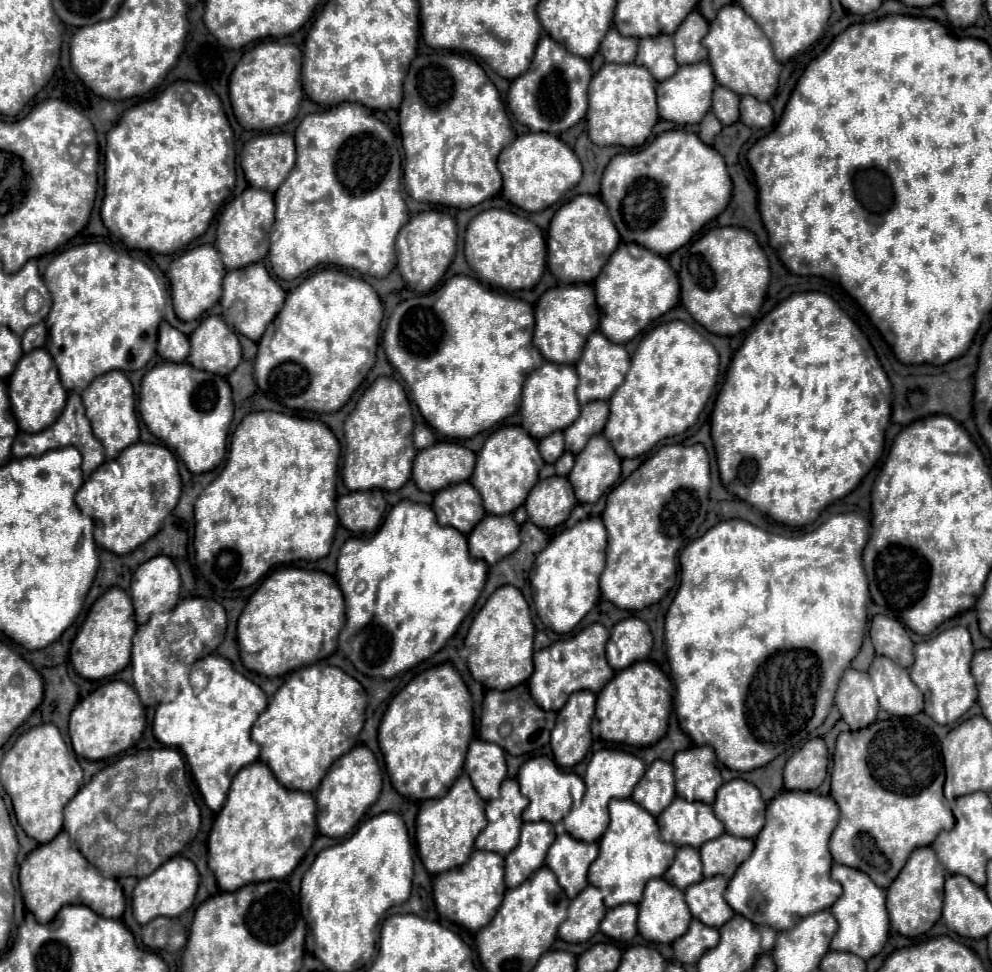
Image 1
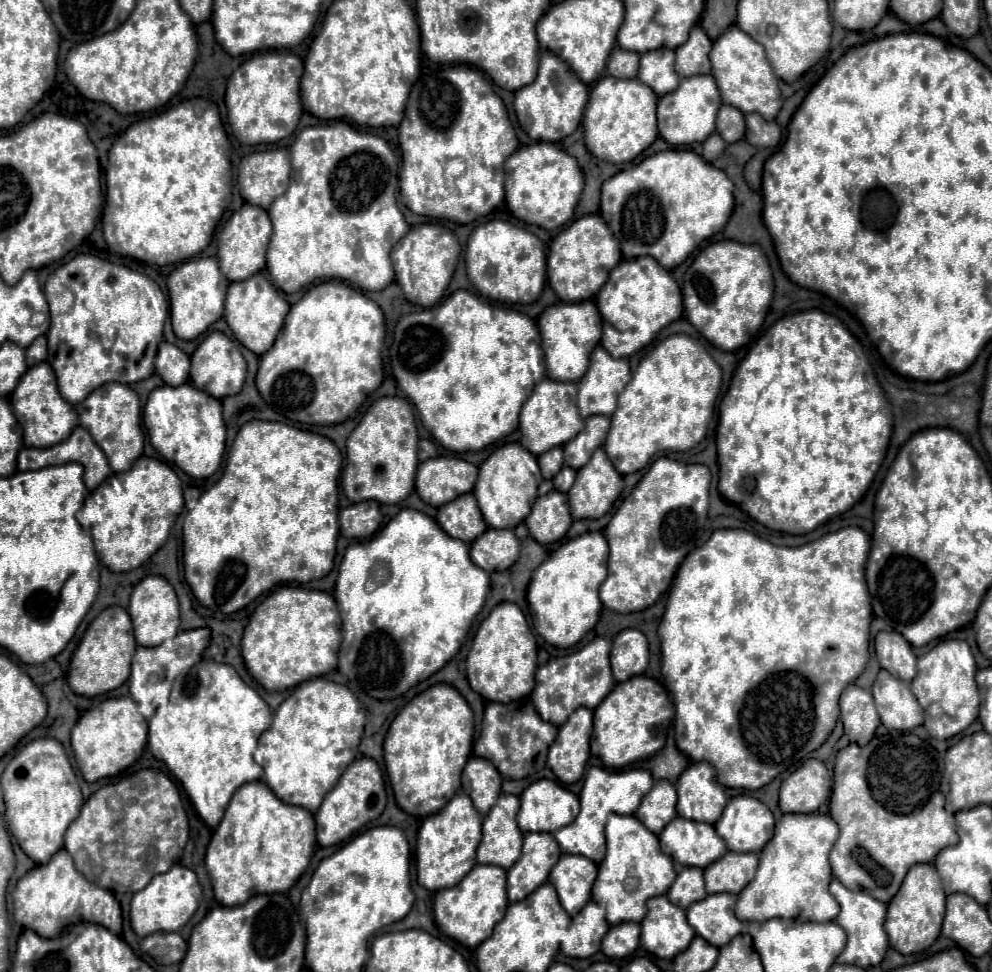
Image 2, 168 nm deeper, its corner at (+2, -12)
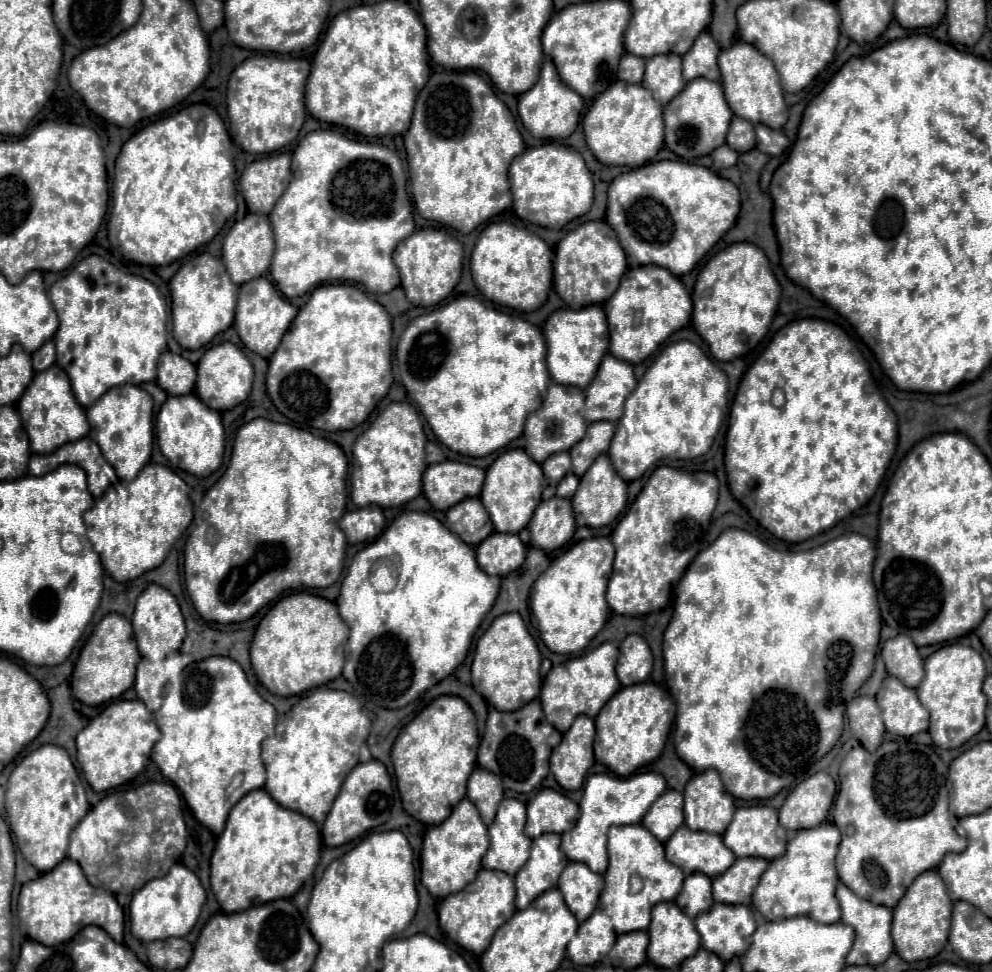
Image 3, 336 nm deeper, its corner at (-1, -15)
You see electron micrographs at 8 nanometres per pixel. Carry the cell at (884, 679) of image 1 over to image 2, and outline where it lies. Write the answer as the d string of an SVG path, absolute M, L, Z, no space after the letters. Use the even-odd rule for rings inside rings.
M881 669L875 679L875 685L867 691L871 691L881 723L887 729L911 731L923 725L923 707L911 693L909 683L899 681L891 677L891 673Z

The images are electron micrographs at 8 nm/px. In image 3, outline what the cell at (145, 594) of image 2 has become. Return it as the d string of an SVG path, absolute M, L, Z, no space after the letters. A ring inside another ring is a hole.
M150 584L136 600L136 608L132 614L132 626L138 642L138 650L144 658L148 660L164 660L166 654L178 650L182 646L182 640L186 636L186 626L184 626L184 616L180 612L180 606L176 598L162 586Z

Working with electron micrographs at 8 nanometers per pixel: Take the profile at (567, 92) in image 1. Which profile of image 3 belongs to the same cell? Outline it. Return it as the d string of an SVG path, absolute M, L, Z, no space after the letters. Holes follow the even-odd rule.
M550 58L544 60L542 64L542 72L538 82L520 96L518 100L518 114L520 120L524 124L524 128L534 136L534 138L542 138L542 140L562 140L568 138L578 122L580 122L580 114L584 108L584 100L582 96L578 96L572 88L568 88L566 84L562 84L554 62Z

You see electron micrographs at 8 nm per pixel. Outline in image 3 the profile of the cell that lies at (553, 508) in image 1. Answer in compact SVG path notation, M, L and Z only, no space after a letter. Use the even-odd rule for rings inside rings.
M554 496L540 502L528 524L528 530L532 546L538 546L546 552L562 548L576 530L570 500Z

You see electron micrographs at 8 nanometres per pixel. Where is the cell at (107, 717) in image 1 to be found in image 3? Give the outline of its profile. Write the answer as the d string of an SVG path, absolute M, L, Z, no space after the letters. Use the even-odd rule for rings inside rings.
M118 700L108 704L76 736L78 764L82 766L86 782L96 792L104 792L120 784L126 784L142 772L150 758L150 750L158 738L160 730L154 722L154 716L146 710L146 706L140 700Z

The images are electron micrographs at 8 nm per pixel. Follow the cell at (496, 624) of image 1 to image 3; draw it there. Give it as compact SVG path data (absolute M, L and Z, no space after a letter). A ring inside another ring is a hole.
M518 612L498 616L476 644L472 662L472 686L480 692L490 706L502 712L512 712L536 700L540 694L540 652L534 638L528 634L526 624Z

